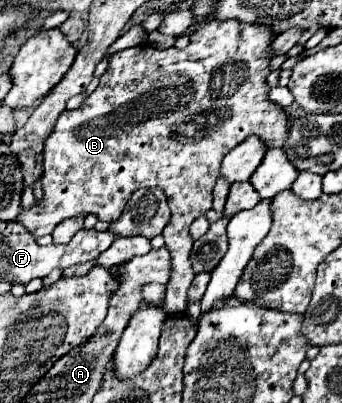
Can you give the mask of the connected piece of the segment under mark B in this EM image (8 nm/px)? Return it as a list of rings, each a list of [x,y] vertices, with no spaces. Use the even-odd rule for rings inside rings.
[[[211,20],[207,24],[203,24],[197,32],[191,34],[191,44],[185,48],[185,50],[177,50],[177,48],[169,48],[169,50],[157,50],[155,46],[151,44],[143,44],[143,46],[133,46],[133,48],[127,48],[127,50],[121,50],[121,52],[115,52],[111,58],[109,58],[109,66],[105,70],[105,74],[101,76],[99,80],[99,86],[97,90],[87,96],[83,100],[83,104],[77,108],[77,110],[65,110],[57,124],[55,124],[55,130],[53,134],[47,138],[45,142],[45,150],[43,150],[43,156],[45,156],[45,174],[41,178],[41,184],[43,184],[43,192],[45,192],[45,198],[43,198],[43,204],[41,206],[33,206],[31,210],[23,210],[21,216],[19,216],[19,224],[23,224],[33,236],[43,236],[43,234],[51,234],[53,228],[67,220],[67,218],[73,218],[77,214],[95,214],[99,220],[107,220],[107,222],[113,222],[121,216],[127,200],[131,198],[131,194],[139,188],[163,188],[165,194],[169,196],[169,206],[171,206],[171,222],[167,224],[167,228],[163,230],[163,238],[165,238],[165,246],[171,250],[171,256],[173,256],[173,272],[171,272],[171,280],[167,284],[167,296],[165,296],[165,312],[167,314],[175,314],[175,312],[185,312],[187,308],[187,290],[193,282],[193,268],[191,268],[191,262],[189,262],[189,256],[191,256],[191,244],[193,244],[193,238],[189,234],[189,226],[191,222],[205,214],[207,210],[211,210],[211,204],[213,204],[213,186],[219,178],[219,170],[221,170],[221,162],[225,158],[225,154],[229,150],[233,150],[237,144],[241,144],[247,136],[251,134],[257,134],[261,136],[269,148],[275,148],[275,146],[283,146],[285,144],[285,136],[289,134],[287,126],[289,126],[289,120],[283,112],[281,106],[273,104],[269,98],[267,98],[267,92],[269,92],[269,86],[265,82],[265,78],[269,76],[269,62],[271,62],[271,56],[267,54],[269,50],[269,44],[273,42],[273,32],[269,32],[269,28],[257,28],[257,24],[237,24],[237,20],[229,20],[225,24],[217,24],[217,20]],[[187,122],[193,124],[193,128],[199,130],[199,142],[195,138],[195,132],[189,132],[185,130],[185,134],[181,134],[181,124],[187,126]]]

